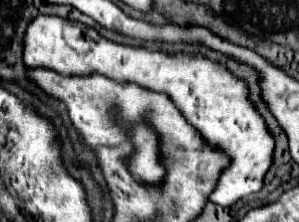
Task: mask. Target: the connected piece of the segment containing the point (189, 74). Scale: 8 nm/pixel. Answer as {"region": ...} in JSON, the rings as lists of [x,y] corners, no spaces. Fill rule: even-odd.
{"region":[[[38,16],[28,28],[24,36],[24,64],[30,68],[50,68],[62,76],[90,76],[102,74],[116,82],[132,82],[140,88],[162,92],[170,96],[174,106],[178,106],[180,114],[186,118],[190,126],[218,152],[228,156],[228,164],[220,174],[218,184],[208,194],[208,200],[220,206],[232,206],[236,200],[246,194],[258,192],[264,182],[264,174],[272,164],[274,138],[266,128],[264,118],[256,112],[256,108],[248,100],[248,88],[236,76],[232,76],[220,64],[206,60],[202,56],[186,56],[186,54],[164,54],[152,52],[146,48],[122,46],[102,38],[94,28],[84,24],[64,22],[58,16]],[[64,26],[78,26],[88,42],[88,52],[80,54],[64,40]]]}

